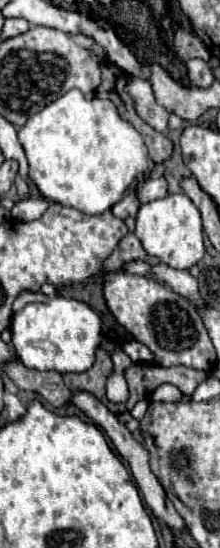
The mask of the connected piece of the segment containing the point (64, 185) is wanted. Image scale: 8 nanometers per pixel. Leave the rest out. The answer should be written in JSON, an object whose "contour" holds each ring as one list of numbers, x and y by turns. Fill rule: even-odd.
{"contour":[[71,89,35,113,21,129,19,143,29,161,29,177,47,201,99,215,119,203,135,179,149,171,147,147,137,129,119,117,107,99,87,99]]}

